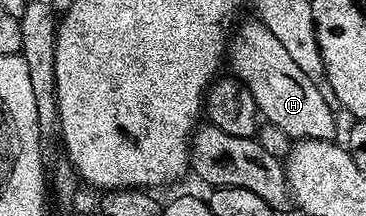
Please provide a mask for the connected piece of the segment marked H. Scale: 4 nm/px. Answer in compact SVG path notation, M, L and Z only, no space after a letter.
M259 21L243 23L232 36L227 59L233 62L232 74L247 85L247 89L251 89L260 118L271 125L279 125L279 129L283 129L283 133L287 133L293 141L333 139L337 119L329 108L326 92L317 88L320 87L318 80L307 77L307 73L299 69L298 63L290 57L287 49L283 49L282 43L276 39L275 33L271 33L271 29L267 29L267 25Z

